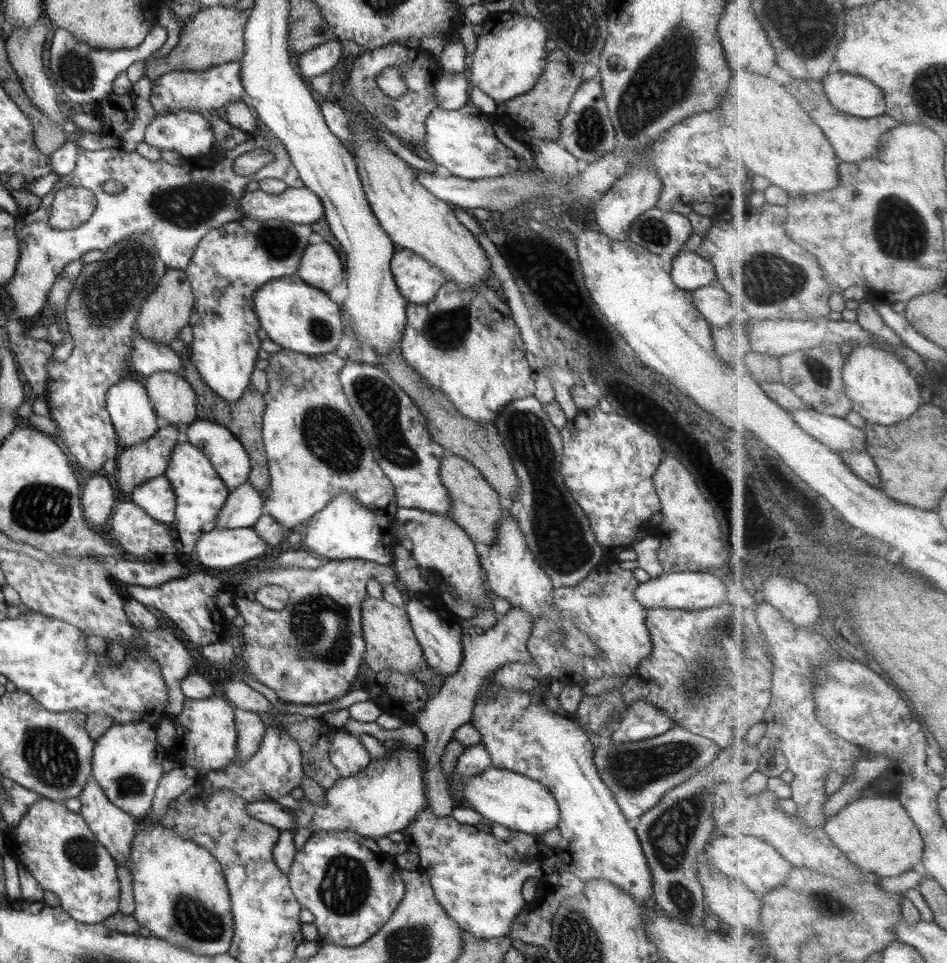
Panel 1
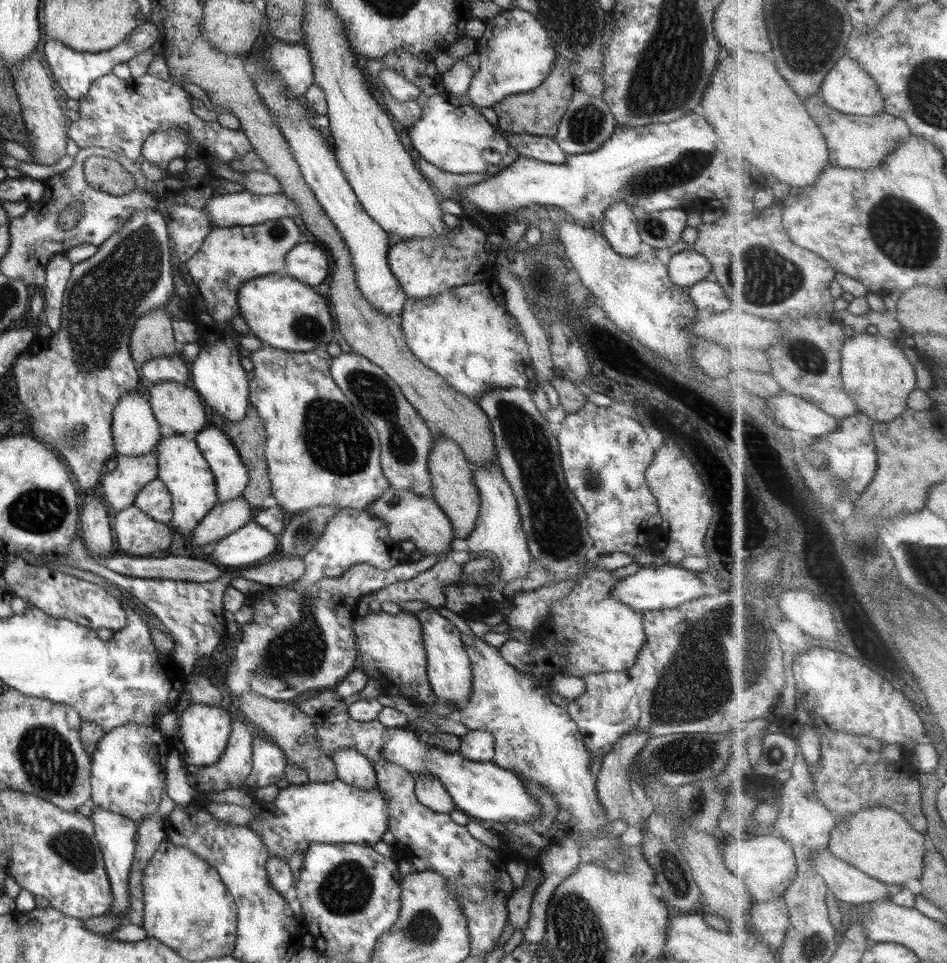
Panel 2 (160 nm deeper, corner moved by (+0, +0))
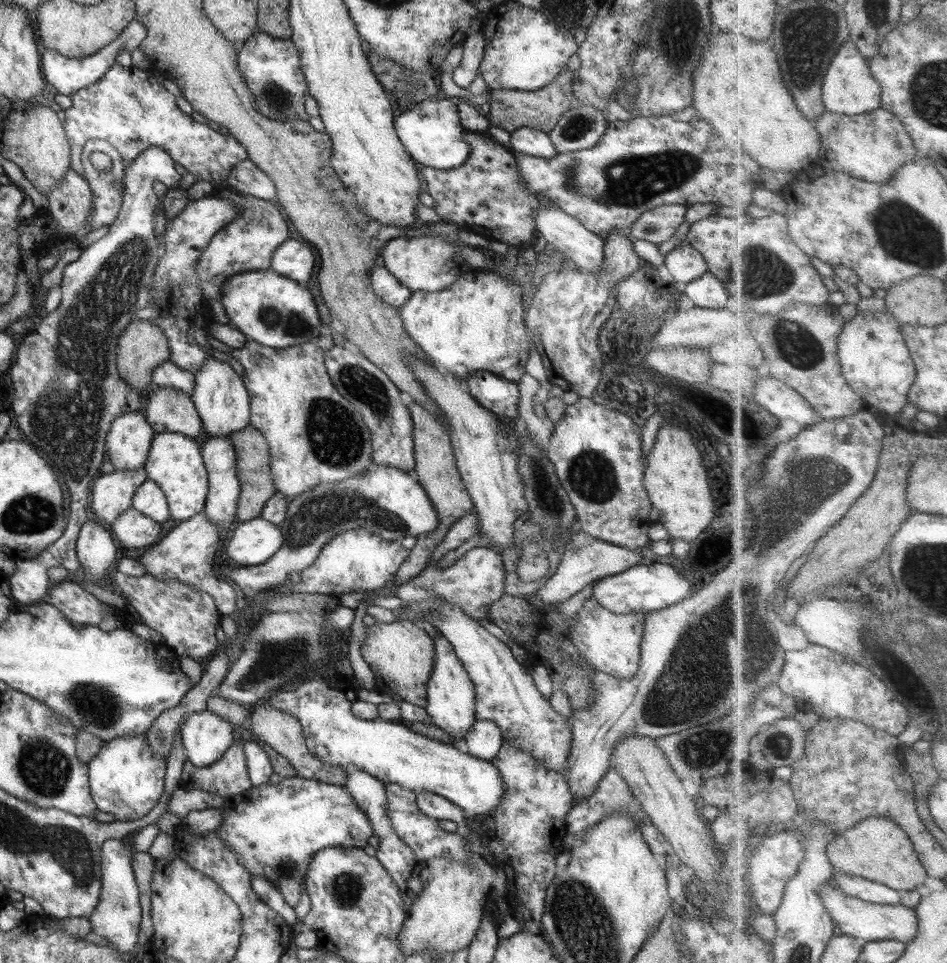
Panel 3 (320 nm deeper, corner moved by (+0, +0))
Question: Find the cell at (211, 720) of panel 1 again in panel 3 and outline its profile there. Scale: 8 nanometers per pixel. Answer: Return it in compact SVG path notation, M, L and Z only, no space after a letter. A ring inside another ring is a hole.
M208 710L192 713L179 728L182 746L188 750L188 761L196 766L213 765L232 745L234 726Z

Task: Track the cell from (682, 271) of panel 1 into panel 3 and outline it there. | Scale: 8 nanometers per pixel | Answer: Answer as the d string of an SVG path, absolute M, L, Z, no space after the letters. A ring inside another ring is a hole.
M683 242L665 256L666 269L676 283L687 285L707 271L704 257L688 242Z

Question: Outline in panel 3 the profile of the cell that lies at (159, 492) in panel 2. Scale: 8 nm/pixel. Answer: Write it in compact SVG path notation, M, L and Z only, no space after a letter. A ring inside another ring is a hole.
M146 479L135 490L133 507L156 522L166 522L171 518L169 504L162 489L152 480Z

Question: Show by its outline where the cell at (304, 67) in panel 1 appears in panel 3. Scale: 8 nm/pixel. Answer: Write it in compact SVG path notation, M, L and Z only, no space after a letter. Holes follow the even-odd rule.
M258 30L238 44L237 50L239 72L253 94L253 106L260 114L278 122L309 119L305 109L307 80L301 69L298 48L289 38L281 39Z

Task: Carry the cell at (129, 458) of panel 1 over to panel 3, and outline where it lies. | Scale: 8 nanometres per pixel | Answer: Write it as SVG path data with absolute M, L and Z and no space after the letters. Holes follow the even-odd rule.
M146 468L114 471L102 474L92 484L90 510L104 524L112 524L125 510L133 506L135 490L147 479Z

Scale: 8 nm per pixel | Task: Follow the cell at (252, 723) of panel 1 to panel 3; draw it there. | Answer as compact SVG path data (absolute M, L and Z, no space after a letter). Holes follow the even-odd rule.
M233 744L213 765L200 767L184 761L179 788L199 788L221 796L239 795L253 784L248 776L244 749Z

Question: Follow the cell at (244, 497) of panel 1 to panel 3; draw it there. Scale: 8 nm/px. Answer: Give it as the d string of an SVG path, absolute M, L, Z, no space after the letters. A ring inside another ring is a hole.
M202 512L174 526L158 544L143 550L144 554L137 559L144 565L146 572L158 580L179 580L182 584L210 594L223 616L236 610L236 590L234 584L215 575L214 568L218 562L216 554L219 546L220 529L216 524L211 524Z

